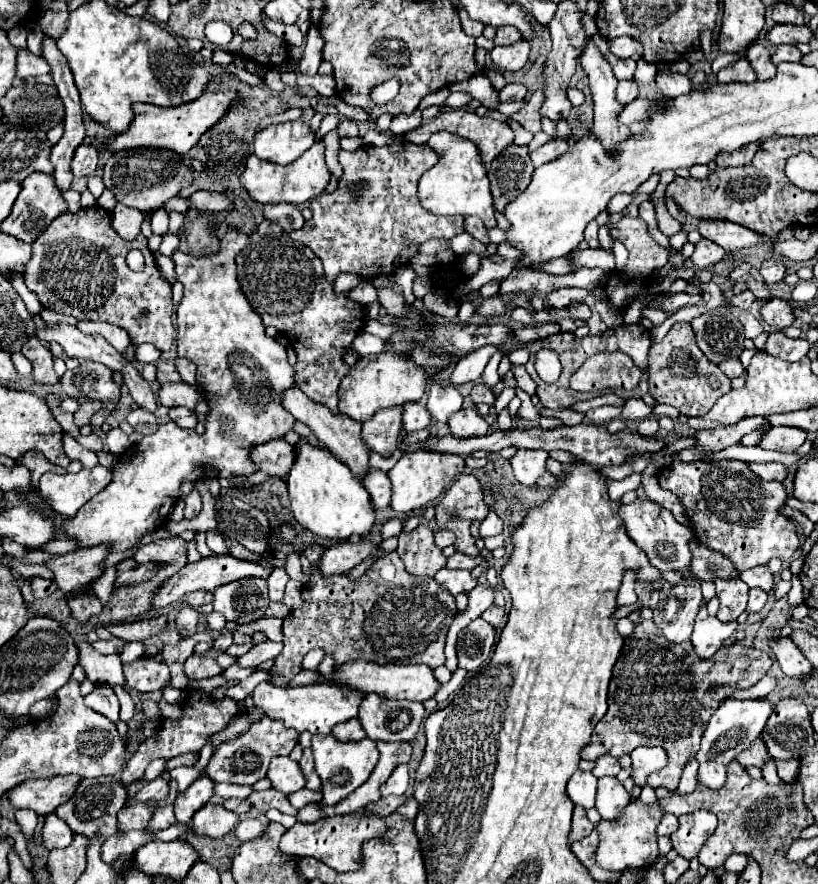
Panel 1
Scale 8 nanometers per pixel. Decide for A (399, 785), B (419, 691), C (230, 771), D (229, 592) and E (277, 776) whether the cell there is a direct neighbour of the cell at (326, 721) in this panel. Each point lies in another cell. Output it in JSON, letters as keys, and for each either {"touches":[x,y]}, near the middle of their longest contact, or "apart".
{"A":"apart","B":{"touches":[356,689]},"C":{"touches":[282,723]},"D":"apart","E":"apart"}

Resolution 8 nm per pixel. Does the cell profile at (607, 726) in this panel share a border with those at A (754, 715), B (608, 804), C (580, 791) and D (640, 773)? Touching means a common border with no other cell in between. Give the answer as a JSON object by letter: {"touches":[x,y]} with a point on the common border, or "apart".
{"A":{"touches":[706,722]},"B":"apart","C":"apart","D":{"touches":[664,766]}}

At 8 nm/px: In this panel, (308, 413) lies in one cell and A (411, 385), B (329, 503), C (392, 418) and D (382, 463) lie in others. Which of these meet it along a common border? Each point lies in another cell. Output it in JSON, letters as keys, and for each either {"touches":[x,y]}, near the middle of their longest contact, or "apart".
{"A":{"touches":[350,417]},"B":{"touches":[341,461]},"C":{"touches":[362,438]},"D":{"touches":[369,460]}}

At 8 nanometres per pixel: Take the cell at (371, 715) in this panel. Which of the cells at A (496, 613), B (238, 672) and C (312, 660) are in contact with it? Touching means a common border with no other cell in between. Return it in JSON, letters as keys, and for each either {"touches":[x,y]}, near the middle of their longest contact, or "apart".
{"A":"apart","B":"apart","C":"apart"}

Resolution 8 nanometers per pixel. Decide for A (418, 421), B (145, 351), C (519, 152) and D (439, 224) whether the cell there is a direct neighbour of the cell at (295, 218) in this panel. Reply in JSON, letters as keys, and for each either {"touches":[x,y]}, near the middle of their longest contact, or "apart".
{"A":"apart","B":"apart","C":"apart","D":{"touches":[298,229]}}

